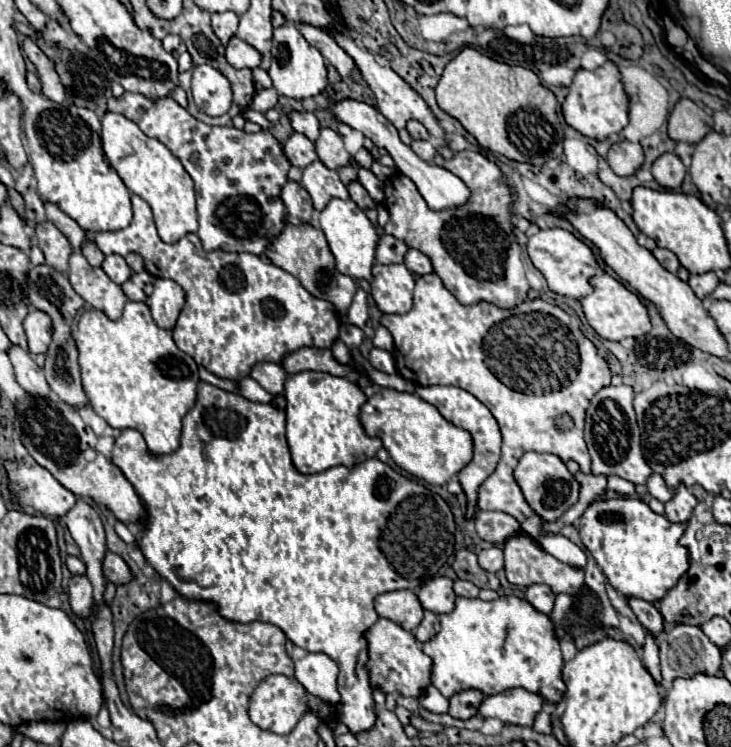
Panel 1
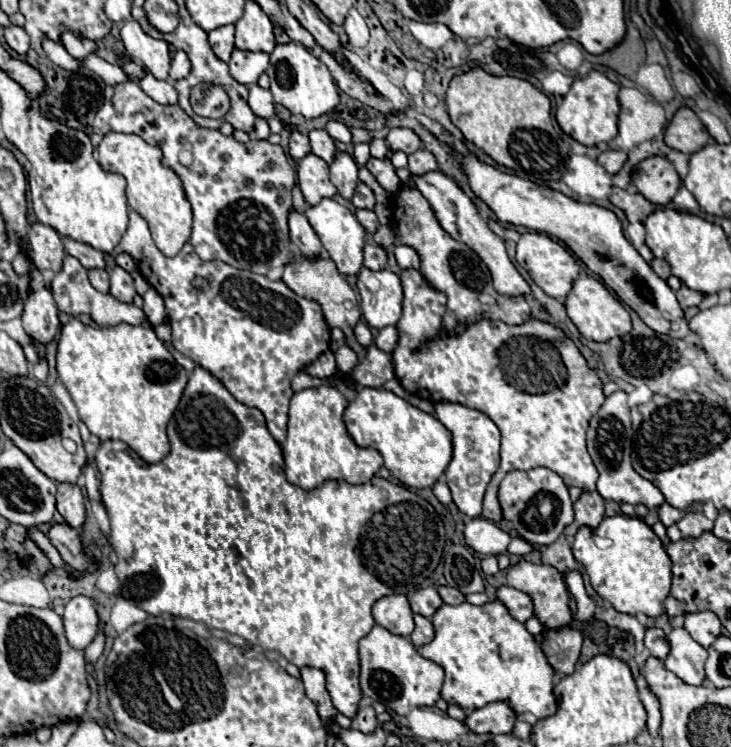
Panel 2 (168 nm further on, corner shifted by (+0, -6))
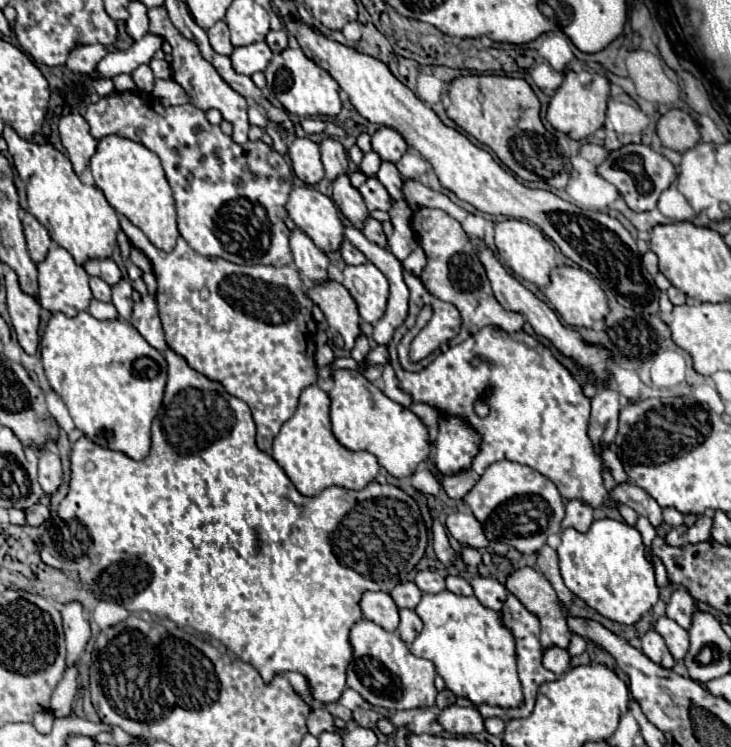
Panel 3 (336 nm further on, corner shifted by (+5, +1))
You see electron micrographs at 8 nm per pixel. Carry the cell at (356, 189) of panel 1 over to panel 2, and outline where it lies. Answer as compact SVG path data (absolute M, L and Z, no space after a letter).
M357 208L357 210L355 210L355 216L357 216L357 220L363 224L363 228L365 228L367 232L375 232L375 228L379 226L377 216L375 216L375 212L373 212L373 210Z

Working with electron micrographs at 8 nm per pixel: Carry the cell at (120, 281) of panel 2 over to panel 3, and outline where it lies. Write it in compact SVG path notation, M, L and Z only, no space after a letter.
M122 279L118 285L112 287L112 303L120 315L120 319L130 321L132 315L132 287L128 279Z

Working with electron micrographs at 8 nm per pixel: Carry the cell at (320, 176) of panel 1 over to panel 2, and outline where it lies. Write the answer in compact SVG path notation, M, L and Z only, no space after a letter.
M307 154L303 160L299 160L297 180L303 192L303 198L309 206L315 206L323 198L333 198L339 194L337 188L329 180L327 162L315 154Z

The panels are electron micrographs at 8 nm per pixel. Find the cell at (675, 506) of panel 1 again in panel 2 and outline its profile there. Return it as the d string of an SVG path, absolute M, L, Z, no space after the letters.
M685 512L685 516L667 528L667 536L671 542L677 542L687 536L699 536L705 530L711 530L713 522L703 512Z

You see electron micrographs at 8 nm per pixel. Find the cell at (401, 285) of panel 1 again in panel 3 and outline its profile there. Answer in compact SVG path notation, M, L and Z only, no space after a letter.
M346 265L344 267L344 281L342 285L350 291L358 305L358 313L366 323L378 321L386 309L386 297L388 297L388 281L380 273L380 269L374 269L374 265Z

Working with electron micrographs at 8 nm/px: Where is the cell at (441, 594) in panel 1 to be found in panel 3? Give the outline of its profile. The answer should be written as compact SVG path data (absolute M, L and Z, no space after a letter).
M406 581L406 583L398 583L392 591L390 591L390 597L392 601L398 605L398 607L404 607L404 609L414 609L422 597L422 591L412 583L412 581Z

